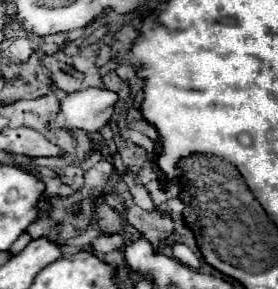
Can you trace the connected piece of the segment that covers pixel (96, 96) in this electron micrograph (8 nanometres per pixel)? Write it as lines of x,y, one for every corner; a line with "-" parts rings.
87,88
69,94
61,100
61,112
69,128
81,128
85,132
101,130
113,116
113,106
119,96
105,88

